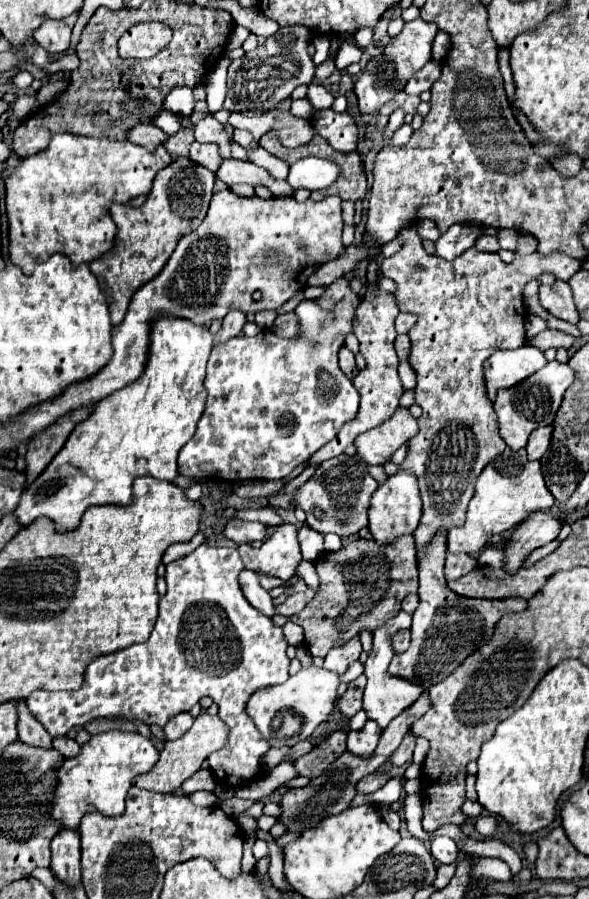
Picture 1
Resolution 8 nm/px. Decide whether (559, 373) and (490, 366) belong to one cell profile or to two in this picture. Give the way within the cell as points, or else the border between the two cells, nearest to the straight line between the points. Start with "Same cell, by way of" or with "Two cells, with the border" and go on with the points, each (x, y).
Two cells, with the border (493, 401), (501, 389), (518, 385), (518, 382), (535, 374), (549, 362)

